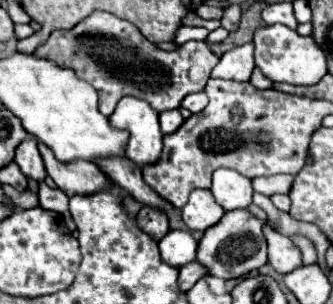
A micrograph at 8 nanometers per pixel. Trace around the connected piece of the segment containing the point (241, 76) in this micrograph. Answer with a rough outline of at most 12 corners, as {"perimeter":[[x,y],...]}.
{"perimeter":[[252,44],[224,52],[210,76],[248,80],[254,70]]}

